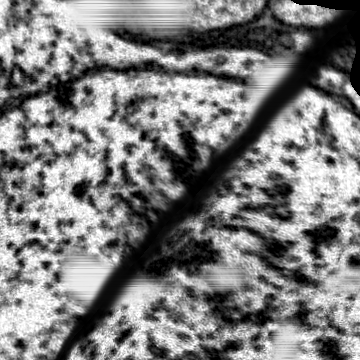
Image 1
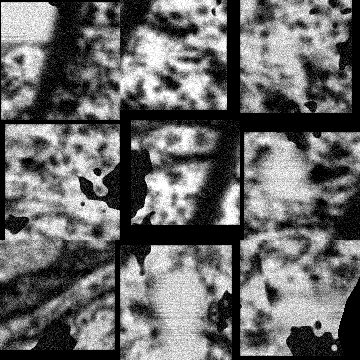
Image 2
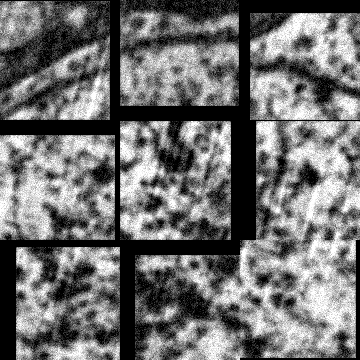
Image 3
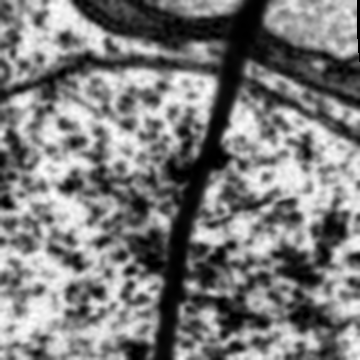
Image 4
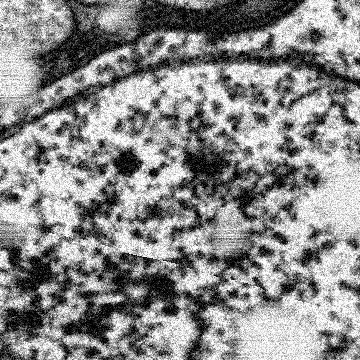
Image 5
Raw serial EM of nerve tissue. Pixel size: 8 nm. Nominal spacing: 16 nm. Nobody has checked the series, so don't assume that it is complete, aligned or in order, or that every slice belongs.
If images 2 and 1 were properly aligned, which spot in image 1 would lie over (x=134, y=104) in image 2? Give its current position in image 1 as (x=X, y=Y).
(x=159, y=359)

